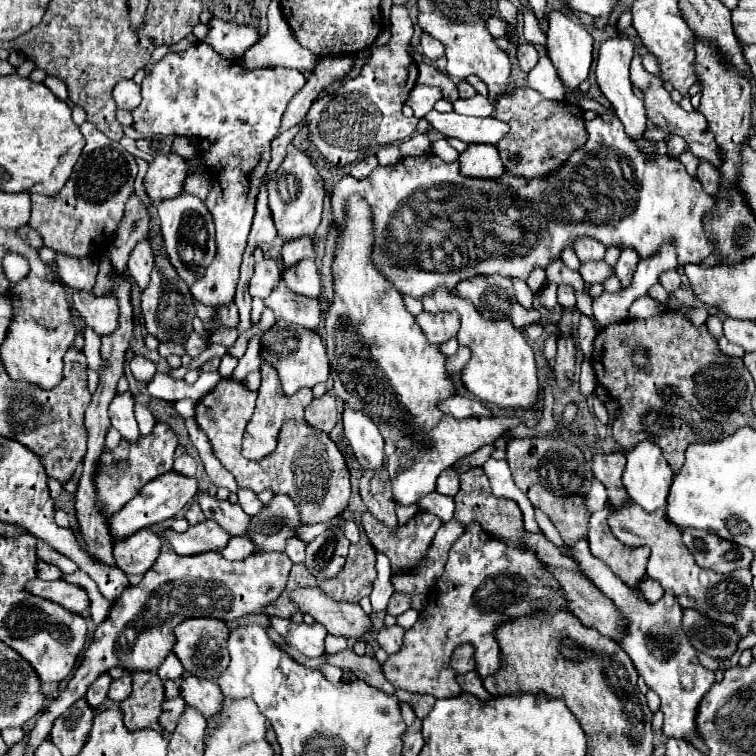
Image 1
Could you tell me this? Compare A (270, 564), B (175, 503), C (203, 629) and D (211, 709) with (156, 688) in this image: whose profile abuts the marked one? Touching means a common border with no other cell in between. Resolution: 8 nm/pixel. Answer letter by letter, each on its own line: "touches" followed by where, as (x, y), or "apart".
A: touches (144, 671)
B: apart
C: apart
D: apart

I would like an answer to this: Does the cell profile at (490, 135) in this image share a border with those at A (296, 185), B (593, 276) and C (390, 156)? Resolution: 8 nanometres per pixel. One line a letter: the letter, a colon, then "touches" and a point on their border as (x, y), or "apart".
A: apart
B: apart
C: apart

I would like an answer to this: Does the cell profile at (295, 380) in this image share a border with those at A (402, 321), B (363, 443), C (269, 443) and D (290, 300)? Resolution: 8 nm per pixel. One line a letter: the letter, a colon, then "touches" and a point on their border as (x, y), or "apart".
A: touches (326, 353)
B: apart
C: touches (280, 381)
D: touches (298, 325)

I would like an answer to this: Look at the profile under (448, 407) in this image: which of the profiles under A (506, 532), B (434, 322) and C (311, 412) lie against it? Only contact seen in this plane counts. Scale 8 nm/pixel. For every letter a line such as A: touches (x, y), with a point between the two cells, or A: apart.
A: apart
B: apart
C: apart

